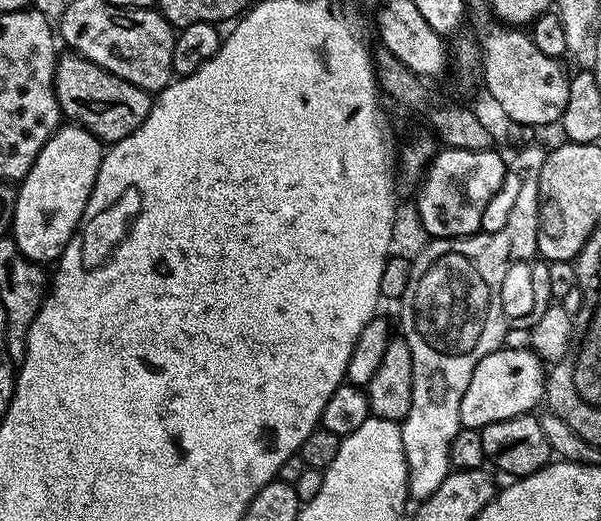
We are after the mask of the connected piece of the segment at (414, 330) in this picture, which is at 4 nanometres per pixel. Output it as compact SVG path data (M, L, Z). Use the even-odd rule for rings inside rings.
M525 148L521 149L526 170L520 182L520 194L513 203L504 228L495 233L479 230L472 236L431 239L426 248L413 258L410 266L407 288L400 299L402 309L398 312L398 320L402 323L401 339L405 340L408 350L412 350L412 406L401 426L406 455L406 491L414 502L428 499L452 471L448 446L462 427L460 402L464 398L464 390L468 390L468 382L472 382L475 366L507 343L506 316L502 313L502 283L513 260L533 261L538 250L538 175L544 152L543 149Z

